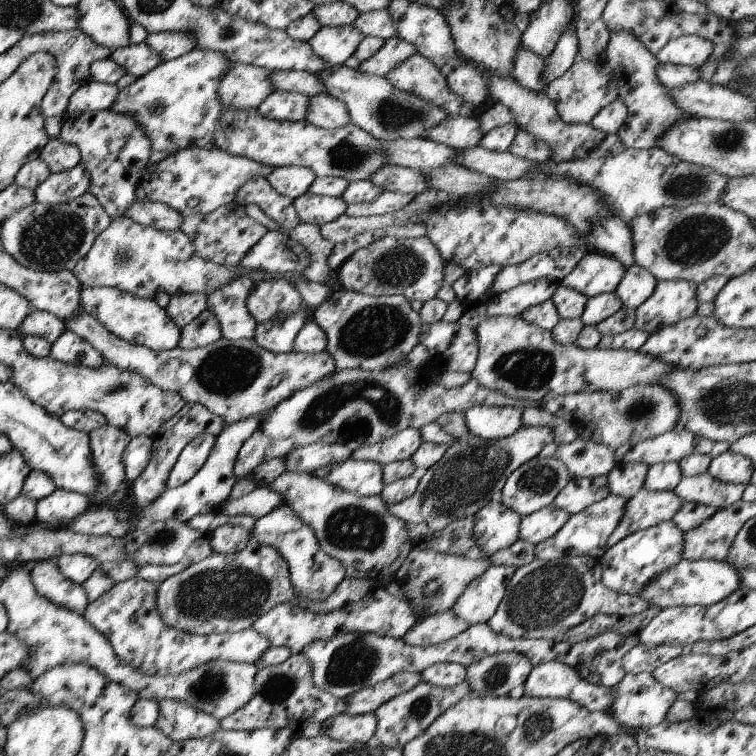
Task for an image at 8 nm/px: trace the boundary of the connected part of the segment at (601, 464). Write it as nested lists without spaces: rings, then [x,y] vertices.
[[[577,437],[566,444],[547,444],[539,456],[561,460],[572,479],[594,478],[606,476],[615,466],[613,452],[614,448]]]

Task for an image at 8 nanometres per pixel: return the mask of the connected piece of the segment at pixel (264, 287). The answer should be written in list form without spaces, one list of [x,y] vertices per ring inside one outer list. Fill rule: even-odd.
[[[269,278],[255,283],[245,304],[256,323],[287,318],[303,307],[299,292],[285,278]]]

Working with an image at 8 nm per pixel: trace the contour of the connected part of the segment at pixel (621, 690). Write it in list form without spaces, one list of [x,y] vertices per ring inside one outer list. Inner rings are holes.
[[[643,672],[638,674],[625,673],[623,679],[611,687],[615,698],[607,712],[617,724],[623,724],[629,732],[635,733],[639,729],[653,728],[662,722],[667,716],[669,706],[676,702],[676,694],[673,690],[658,684],[651,673]]]

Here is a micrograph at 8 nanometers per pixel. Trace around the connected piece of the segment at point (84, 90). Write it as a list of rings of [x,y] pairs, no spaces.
[[[89,80],[77,88],[77,91],[69,98],[65,115],[73,116],[81,112],[109,109],[117,92],[114,84],[101,84]]]

